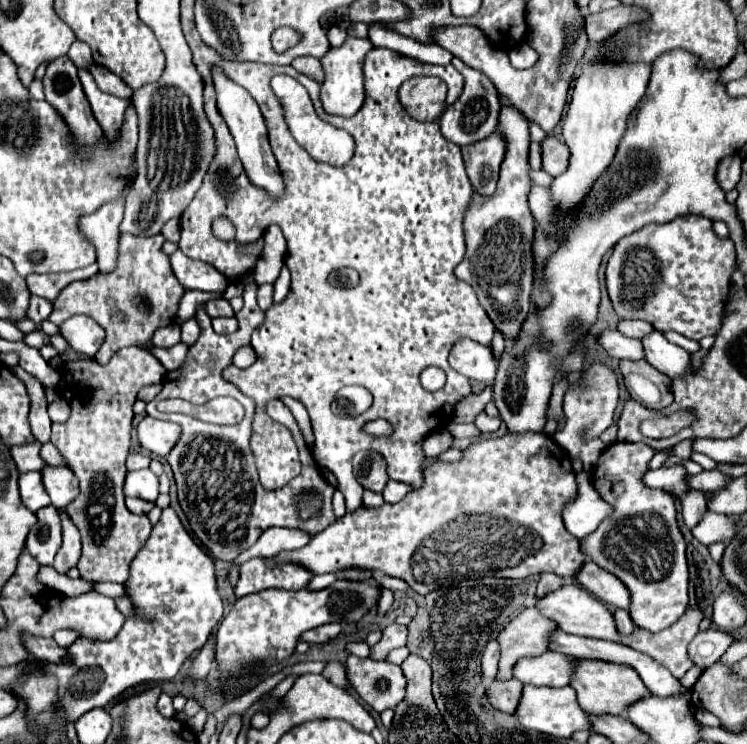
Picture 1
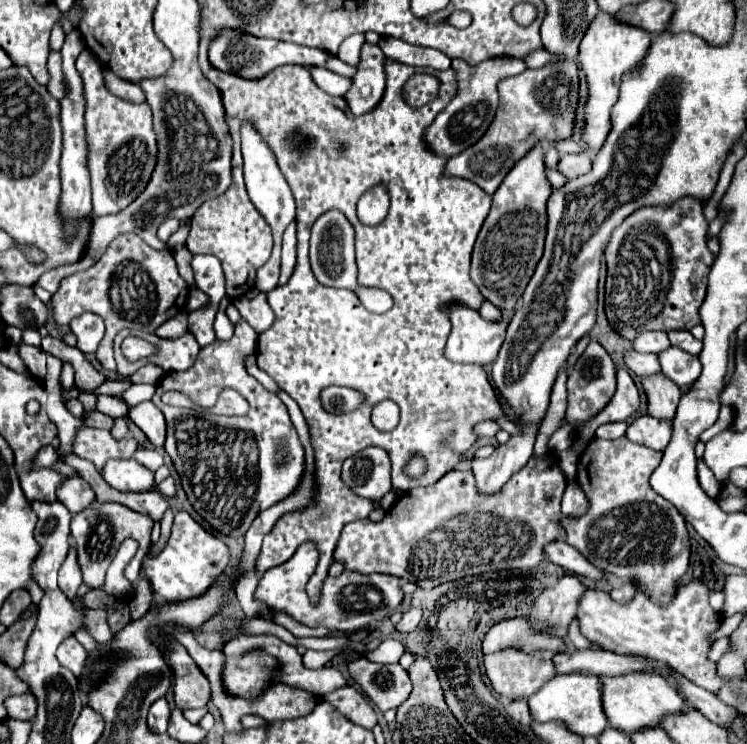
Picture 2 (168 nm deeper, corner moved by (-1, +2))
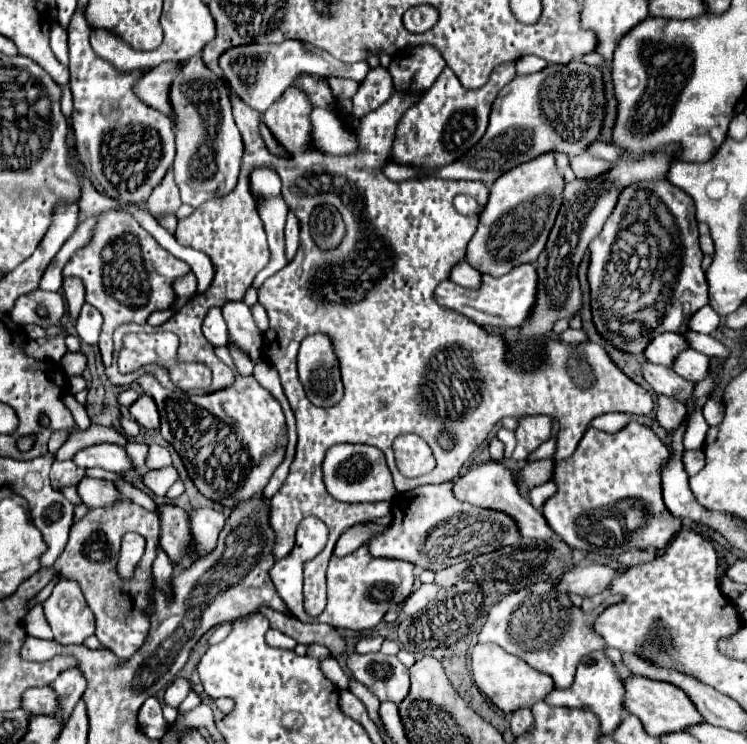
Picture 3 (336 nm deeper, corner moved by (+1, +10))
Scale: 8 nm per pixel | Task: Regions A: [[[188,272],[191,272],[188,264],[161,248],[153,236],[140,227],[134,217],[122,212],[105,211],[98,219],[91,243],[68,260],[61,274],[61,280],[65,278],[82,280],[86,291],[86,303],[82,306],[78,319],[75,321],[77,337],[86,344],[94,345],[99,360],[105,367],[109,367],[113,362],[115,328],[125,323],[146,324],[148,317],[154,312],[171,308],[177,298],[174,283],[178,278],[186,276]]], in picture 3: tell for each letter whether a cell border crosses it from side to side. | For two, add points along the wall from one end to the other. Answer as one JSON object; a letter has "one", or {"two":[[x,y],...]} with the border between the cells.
{"A":{"two":[[86,303],[91,304],[102,317],[99,328],[100,332],[95,346]]}}

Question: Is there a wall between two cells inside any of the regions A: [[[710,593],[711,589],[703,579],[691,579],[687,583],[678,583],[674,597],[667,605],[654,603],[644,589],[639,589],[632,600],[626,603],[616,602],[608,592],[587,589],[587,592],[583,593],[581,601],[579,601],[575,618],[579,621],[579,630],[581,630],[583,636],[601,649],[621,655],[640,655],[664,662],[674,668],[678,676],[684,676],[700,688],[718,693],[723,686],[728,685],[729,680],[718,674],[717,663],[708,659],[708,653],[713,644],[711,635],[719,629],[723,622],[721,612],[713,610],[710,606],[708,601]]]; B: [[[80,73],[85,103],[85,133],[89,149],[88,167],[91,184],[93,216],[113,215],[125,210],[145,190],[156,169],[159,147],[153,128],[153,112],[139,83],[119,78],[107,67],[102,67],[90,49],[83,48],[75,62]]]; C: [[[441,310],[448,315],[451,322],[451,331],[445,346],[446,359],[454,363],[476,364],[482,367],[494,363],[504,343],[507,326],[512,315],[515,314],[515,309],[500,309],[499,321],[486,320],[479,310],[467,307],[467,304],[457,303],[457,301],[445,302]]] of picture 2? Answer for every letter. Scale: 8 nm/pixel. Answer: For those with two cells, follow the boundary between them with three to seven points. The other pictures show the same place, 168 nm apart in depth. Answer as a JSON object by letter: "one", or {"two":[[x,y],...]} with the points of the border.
{"A":"one","B":{"two":[[103,67],[104,84],[109,89],[127,101],[146,103]]},"C":"one"}

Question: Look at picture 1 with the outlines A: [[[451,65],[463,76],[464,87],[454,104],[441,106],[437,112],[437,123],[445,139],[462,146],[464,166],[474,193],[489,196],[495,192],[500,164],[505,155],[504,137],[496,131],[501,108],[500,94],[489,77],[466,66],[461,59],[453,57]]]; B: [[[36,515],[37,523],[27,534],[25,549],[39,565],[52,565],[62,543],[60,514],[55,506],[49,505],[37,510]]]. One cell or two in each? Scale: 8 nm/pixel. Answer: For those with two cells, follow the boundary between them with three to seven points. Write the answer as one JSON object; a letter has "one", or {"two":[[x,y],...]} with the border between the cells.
{"A":{"two":[[495,131],[479,141],[462,147]]},"B":"one"}

